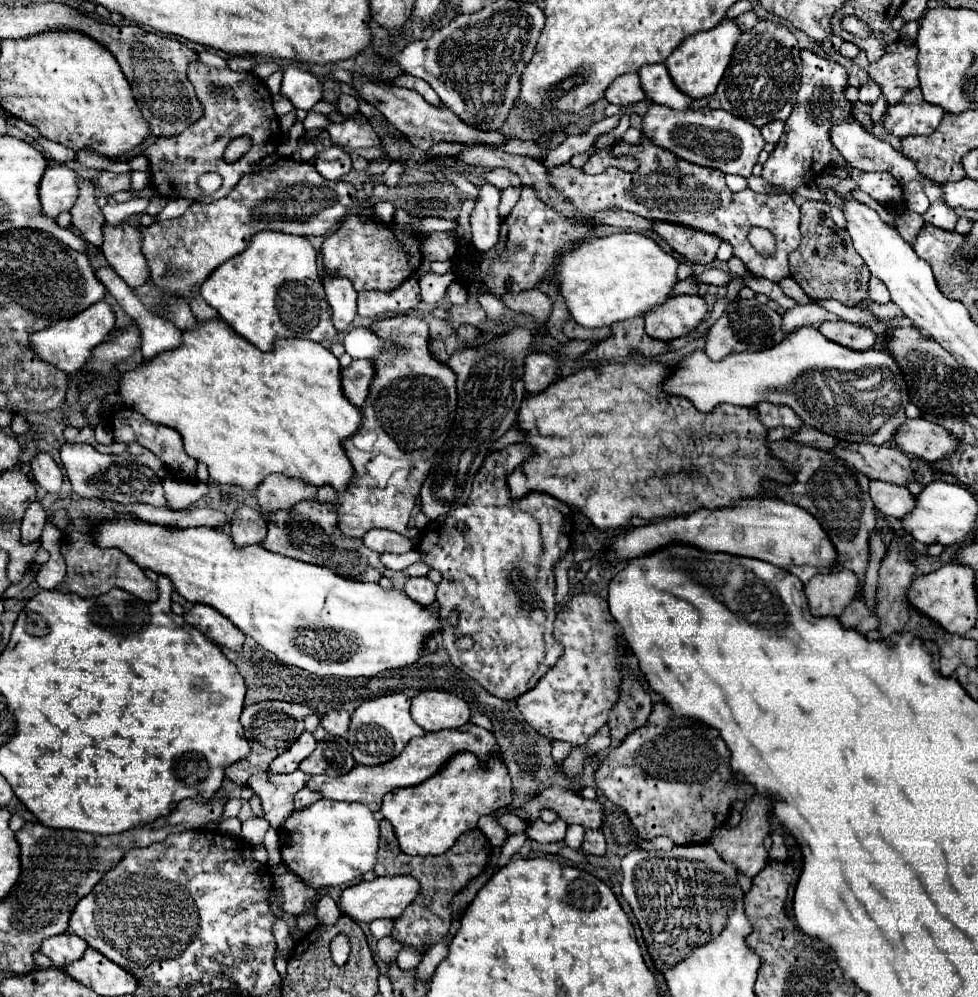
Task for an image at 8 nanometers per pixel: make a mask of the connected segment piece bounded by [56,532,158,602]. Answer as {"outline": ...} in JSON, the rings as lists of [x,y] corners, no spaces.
{"outline":[[[70,532],[60,544],[60,552],[68,566],[64,582],[56,586],[56,590],[60,592],[74,592],[82,598],[90,598],[90,596],[106,594],[110,592],[110,588],[116,586],[134,596],[142,596],[140,600],[146,600],[146,602],[154,602],[158,598],[158,588],[154,588],[154,582],[146,578],[144,570],[138,564],[134,564],[126,554],[118,552],[116,548],[110,548],[110,550],[98,548],[92,542],[90,532]]]}

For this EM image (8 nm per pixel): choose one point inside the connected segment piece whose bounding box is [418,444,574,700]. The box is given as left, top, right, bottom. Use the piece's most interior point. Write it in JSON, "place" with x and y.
{"place":[497,575]}

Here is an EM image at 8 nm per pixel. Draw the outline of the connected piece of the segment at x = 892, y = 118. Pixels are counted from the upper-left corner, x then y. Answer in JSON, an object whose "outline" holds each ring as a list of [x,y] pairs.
{"outline":[[[920,88],[906,92],[906,96],[898,104],[890,104],[884,118],[884,130],[892,136],[916,136],[930,134],[938,128],[944,112],[934,104],[926,104],[922,100]]]}

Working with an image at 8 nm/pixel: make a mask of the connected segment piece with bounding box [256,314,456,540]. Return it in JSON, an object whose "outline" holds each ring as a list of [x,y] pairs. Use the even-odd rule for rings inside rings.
{"outline":[[[392,316],[370,324],[370,330],[384,340],[402,344],[406,352],[390,356],[382,352],[374,362],[374,380],[362,410],[362,428],[342,442],[346,456],[354,466],[354,480],[350,480],[346,492],[334,492],[332,488],[310,488],[298,478],[266,476],[256,498],[262,512],[288,510],[300,500],[316,498],[336,504],[338,528],[344,536],[362,538],[372,528],[388,528],[410,540],[420,536],[420,530],[408,527],[410,512],[416,504],[420,486],[424,484],[434,452],[444,444],[440,436],[450,430],[456,412],[456,376],[444,362],[432,358],[428,350],[428,324],[416,316]],[[368,436],[374,436],[372,450],[368,452]]]}

